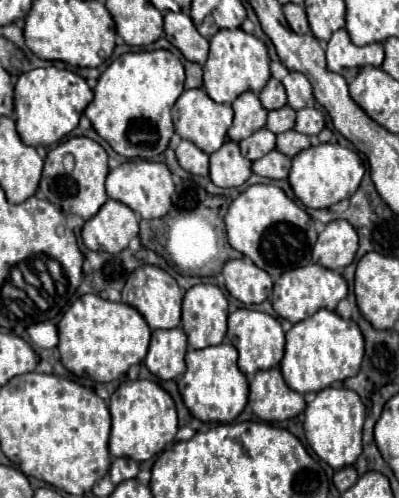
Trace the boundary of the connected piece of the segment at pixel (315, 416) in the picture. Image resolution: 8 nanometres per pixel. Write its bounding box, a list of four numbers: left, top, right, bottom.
[304,387,364,469]

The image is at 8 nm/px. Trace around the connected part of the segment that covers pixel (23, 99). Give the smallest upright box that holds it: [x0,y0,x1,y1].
[14,65,92,147]

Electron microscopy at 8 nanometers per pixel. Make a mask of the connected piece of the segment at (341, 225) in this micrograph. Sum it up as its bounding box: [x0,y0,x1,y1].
[312,219,358,271]

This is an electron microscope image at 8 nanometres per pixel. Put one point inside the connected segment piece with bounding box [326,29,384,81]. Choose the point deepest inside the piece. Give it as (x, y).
(343, 57)

